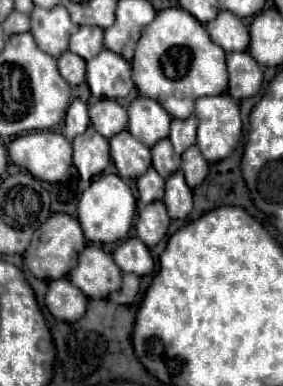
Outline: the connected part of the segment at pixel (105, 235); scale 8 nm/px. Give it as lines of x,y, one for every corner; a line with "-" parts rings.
104,174
96,178
88,190
81,194
77,207
77,219
84,230
84,236
92,244
112,244
124,240
130,232
136,212
136,200
130,186
118,174

